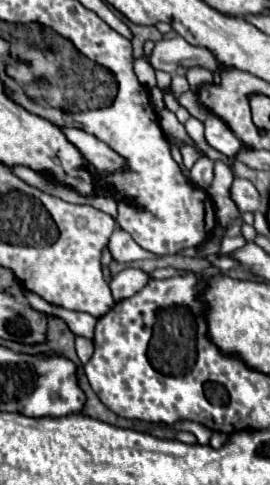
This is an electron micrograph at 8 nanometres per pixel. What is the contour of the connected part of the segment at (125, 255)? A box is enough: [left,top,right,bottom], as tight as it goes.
[108,227,154,263]

